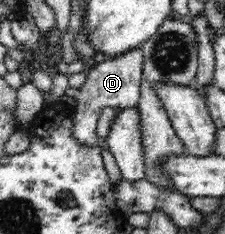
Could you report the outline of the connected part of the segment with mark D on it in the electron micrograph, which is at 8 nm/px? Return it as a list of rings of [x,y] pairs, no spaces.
[[[136,48],[118,57],[106,59],[96,64],[88,75],[82,89],[66,88],[65,96],[74,95],[78,99],[78,106],[72,117],[72,136],[78,140],[80,146],[107,148],[107,141],[97,132],[99,115],[102,107],[115,107],[116,109],[134,107],[141,96],[141,81],[143,78],[143,51]]]

